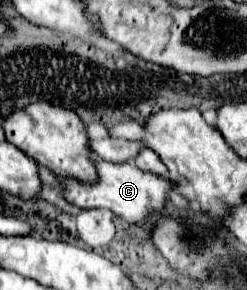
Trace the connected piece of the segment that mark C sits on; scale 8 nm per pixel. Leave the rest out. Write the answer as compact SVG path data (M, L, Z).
M95 159L95 167L97 167L97 181L95 183L83 183L83 181L71 179L71 177L57 179L59 185L63 187L63 197L67 203L71 203L79 209L91 209L91 207L109 209L117 217L127 221L129 225L141 225L149 213L163 209L165 195L171 189L171 183L167 179L141 171L133 161L109 163L103 159Z

